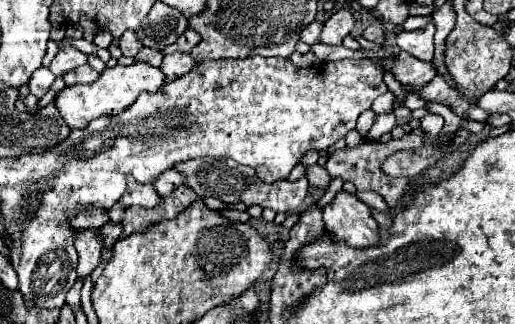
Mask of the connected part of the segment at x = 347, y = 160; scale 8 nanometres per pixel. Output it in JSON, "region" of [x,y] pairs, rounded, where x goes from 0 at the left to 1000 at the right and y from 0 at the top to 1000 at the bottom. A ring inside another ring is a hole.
{"region":[[[786,414],[779,432],[755,432],[755,438],[728,438],[728,432],[713,432],[689,457],[678,457],[670,451],[666,463],[654,463],[639,481],[631,519],[635,531],[650,549],[650,543],[662,543],[666,556],[678,556],[693,574],[693,586],[724,586],[732,599],[744,605],[744,617],[755,630],[755,636],[771,636],[783,623],[786,611],[786,586],[798,574],[798,556],[794,549],[759,549],[751,537],[744,537],[740,525],[740,500],[767,475],[771,463],[810,463],[821,451],[821,426],[806,420],[806,414]]]}

